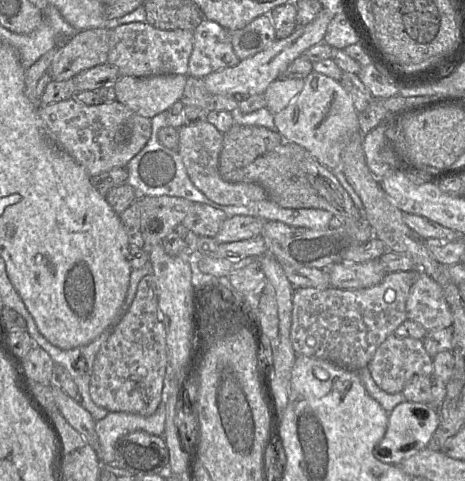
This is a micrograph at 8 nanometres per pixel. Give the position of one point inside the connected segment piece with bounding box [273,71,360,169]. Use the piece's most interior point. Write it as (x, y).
(322, 118)

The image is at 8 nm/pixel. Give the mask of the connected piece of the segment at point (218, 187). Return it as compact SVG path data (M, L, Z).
M208 121L184 125L178 129L178 150L192 183L210 200L224 206L244 206L267 198L266 190L256 183L225 181L219 172L219 158L223 147L223 133Z

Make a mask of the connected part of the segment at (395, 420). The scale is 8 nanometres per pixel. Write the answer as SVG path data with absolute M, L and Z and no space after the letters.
M403 401L388 413L388 425L383 439L374 449L374 455L381 462L387 464L400 464L404 459L414 456L419 451L427 448L434 432L440 422L438 409L420 402Z

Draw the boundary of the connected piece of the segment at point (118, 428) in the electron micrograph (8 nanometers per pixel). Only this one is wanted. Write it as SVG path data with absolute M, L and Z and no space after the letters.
M167 401L160 403L150 416L127 412L109 412L104 418L95 421L99 438L98 459L102 464L115 460L115 445L120 437L133 431L146 431L163 439Z

